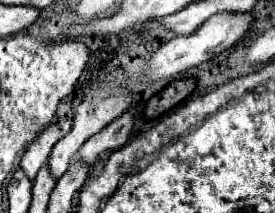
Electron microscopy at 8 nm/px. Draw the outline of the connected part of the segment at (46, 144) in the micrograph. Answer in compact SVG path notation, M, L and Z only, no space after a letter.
M64 118L64 120L58 120L54 124L50 124L30 146L28 150L24 152L24 158L20 162L22 170L26 172L26 176L30 180L34 180L36 172L42 168L42 164L48 162L48 156L52 152L52 146L64 136L68 134L72 128L72 118Z

